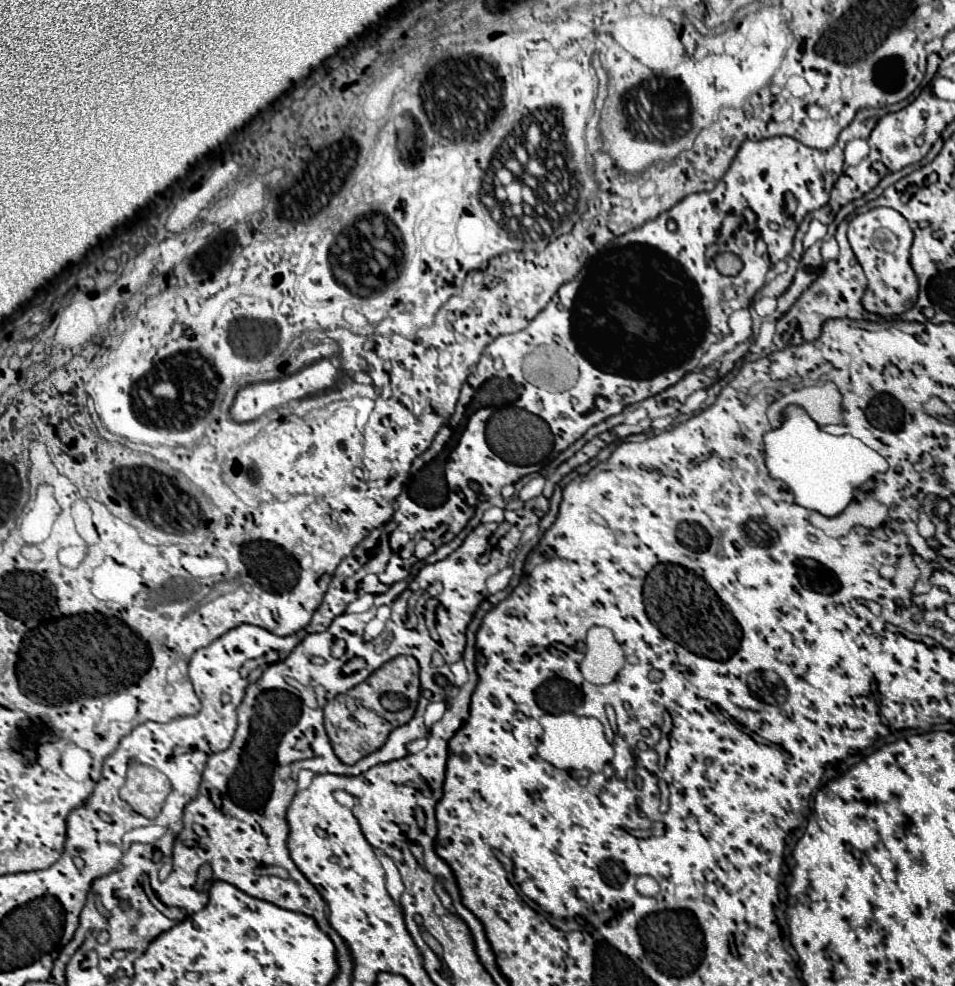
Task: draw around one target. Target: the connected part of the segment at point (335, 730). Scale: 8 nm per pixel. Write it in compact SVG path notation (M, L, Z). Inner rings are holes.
M397 656L375 670L365 682L335 696L325 706L325 730L337 758L345 764L355 764L363 756L379 750L391 730L407 724L417 708L421 694L419 664L413 656Z

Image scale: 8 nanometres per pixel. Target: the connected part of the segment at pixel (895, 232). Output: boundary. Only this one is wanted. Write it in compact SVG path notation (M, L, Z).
M873 208L857 214L847 228L849 244L863 268L867 268L867 292L863 306L867 312L879 316L897 316L909 310L917 300L919 282L909 262L909 248L913 244L913 230L909 222L893 208Z

